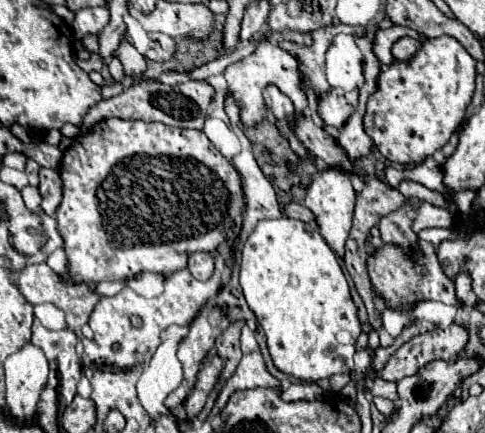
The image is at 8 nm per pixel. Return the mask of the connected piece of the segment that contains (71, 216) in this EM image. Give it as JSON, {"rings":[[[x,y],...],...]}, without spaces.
{"rings":[[[114,117],[102,119],[64,149],[60,167],[64,197],[58,205],[56,221],[68,257],[64,281],[70,283],[98,285],[102,281],[130,279],[142,271],[164,275],[180,271],[186,267],[190,253],[214,251],[232,229],[238,209],[244,207],[236,169],[210,139],[196,129]]]}

